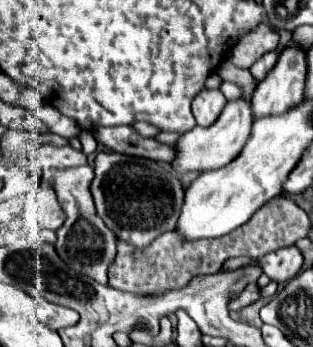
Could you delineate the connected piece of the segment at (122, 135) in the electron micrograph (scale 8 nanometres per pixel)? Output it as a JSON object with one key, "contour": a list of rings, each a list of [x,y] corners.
{"contour":[[[131,125],[125,127],[103,127],[93,131],[95,139],[109,147],[111,151],[119,151],[131,157],[147,157],[155,161],[171,161],[175,159],[175,145],[159,143],[157,139],[147,139],[139,135]]]}

